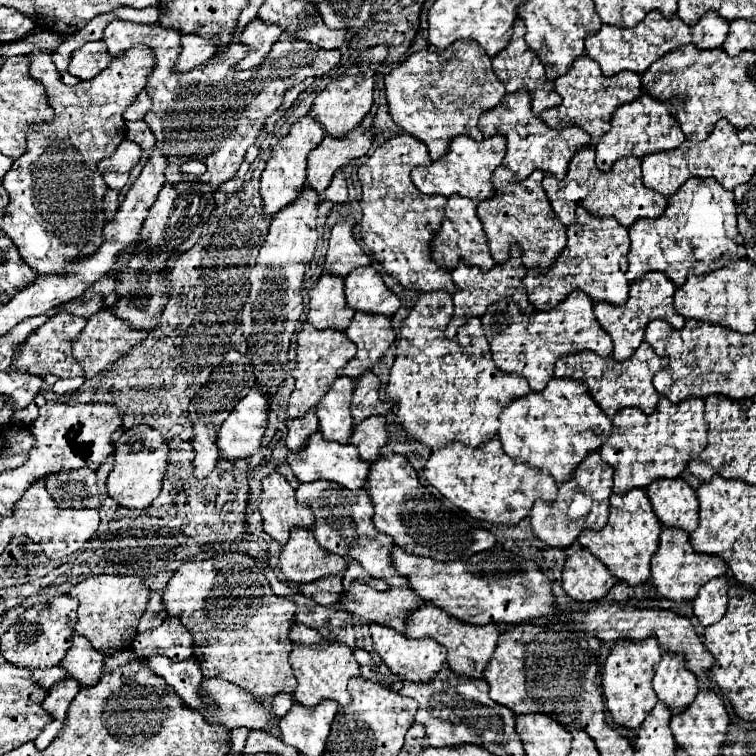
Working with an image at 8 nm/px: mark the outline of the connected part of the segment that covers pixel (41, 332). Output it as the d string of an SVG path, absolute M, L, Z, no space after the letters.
M60 310L58 314L54 314L52 318L48 318L38 330L34 330L26 338L26 342L18 344L10 368L12 370L26 370L26 372L36 374L36 376L44 376L44 374L54 374L58 378L84 376L82 366L78 364L78 360L70 352L72 340L78 336L78 332L84 326L86 326L86 318L78 318L72 312L68 312L68 310Z

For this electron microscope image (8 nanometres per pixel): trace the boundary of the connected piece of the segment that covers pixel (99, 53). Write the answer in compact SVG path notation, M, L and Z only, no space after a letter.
M102 40L86 42L82 48L72 52L68 72L72 76L78 76L80 80L84 80L84 78L92 78L92 76L100 74L110 62L112 62L112 56Z

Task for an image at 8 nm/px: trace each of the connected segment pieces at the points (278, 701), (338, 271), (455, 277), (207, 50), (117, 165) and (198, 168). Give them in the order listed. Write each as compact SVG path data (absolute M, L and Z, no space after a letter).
M280 692L280 694L276 694L276 698L272 700L272 714L274 714L274 716L284 716L294 704L296 704L294 694Z
M354 220L338 222L330 232L330 246L324 258L324 272L346 278L354 268L370 264L370 258L352 236Z
M518 244L510 246L510 258L504 264L494 264L494 268L490 270L480 270L478 266L468 266L464 262L460 262L454 270L452 270L452 282L454 282L454 314L460 318L470 318L470 316L482 316L486 312L486 306L490 306L490 302L496 302L502 296L514 298L514 302L520 304L522 312L532 312L534 308L530 306L528 300L528 290L522 284L522 278L526 276L526 268L520 260L522 252Z
M182 34L182 52L174 64L176 72L188 72L204 66L214 56L214 42L206 42L194 34Z
M124 140L120 142L120 146L114 150L112 156L104 158L98 164L98 170L104 172L130 172L132 166L136 166L136 162L142 158L142 150L136 142L132 140Z
M189 160L180 166L180 172L182 172L182 174L194 174L194 176L202 176L205 171L205 164L198 160Z

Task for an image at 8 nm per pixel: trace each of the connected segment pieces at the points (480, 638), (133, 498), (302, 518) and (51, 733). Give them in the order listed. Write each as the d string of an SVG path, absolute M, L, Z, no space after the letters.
M424 604L416 612L412 612L406 624L408 624L408 630L404 632L404 636L436 640L448 650L448 666L452 668L452 672L456 672L458 676L468 676L468 678L482 678L484 666L492 660L496 642L500 638L500 630L496 624L484 624L484 626L466 624L432 604Z
M140 424L122 432L122 436L114 442L116 460L106 482L110 498L114 498L120 506L128 506L128 508L150 506L152 500L160 494L166 466L168 466L168 452L170 452L168 442L156 428Z
M270 474L262 480L260 506L264 530L282 546L288 542L288 532L294 526L314 526L314 512L310 506L296 502L294 488L280 474Z
M54 720L54 722L50 722L44 730L42 730L42 734L34 740L34 744L40 748L40 750L44 750L56 736L58 736L58 732L64 728L64 722L62 720Z

